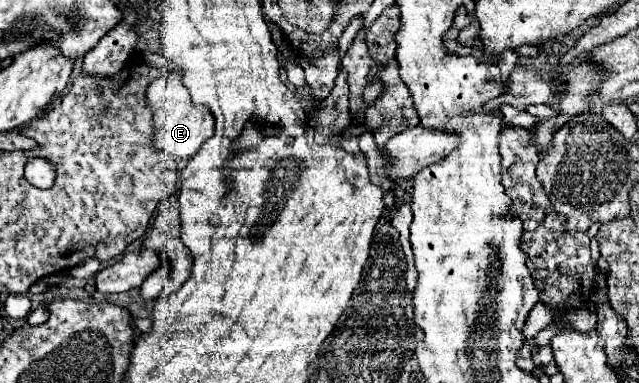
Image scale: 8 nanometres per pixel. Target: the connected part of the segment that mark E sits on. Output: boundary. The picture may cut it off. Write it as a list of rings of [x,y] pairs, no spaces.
[[[177,69],[169,71],[165,77],[153,81],[147,89],[147,103],[155,113],[155,147],[163,149],[165,153],[177,157],[177,159],[189,159],[193,157],[201,145],[213,135],[213,117],[211,111],[205,109],[205,105],[191,105],[191,99],[187,97],[187,89],[183,89],[181,73]]]

